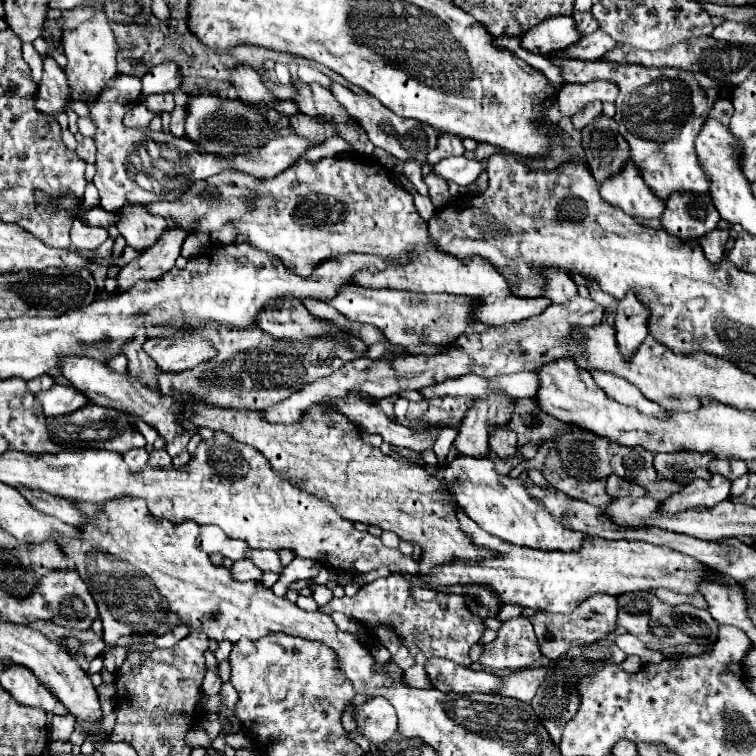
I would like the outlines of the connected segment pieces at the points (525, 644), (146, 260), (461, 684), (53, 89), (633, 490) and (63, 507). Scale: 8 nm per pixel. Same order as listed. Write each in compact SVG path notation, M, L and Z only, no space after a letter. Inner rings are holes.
M510 618L502 622L498 638L484 646L480 664L488 668L530 668L540 660L540 648L528 618Z
M168 226L168 232L160 236L160 244L152 248L152 252L142 252L130 264L122 266L116 276L116 294L130 290L140 280L158 280L164 272L168 272L176 258L180 256L180 246L184 242L184 232Z
M430 660L428 674L436 680L434 688L442 692L498 692L502 688L502 678L490 672L476 672L472 668L460 668L452 660Z
M44 56L42 60L44 60L44 74L38 84L36 110L42 114L56 116L70 102L68 82L66 82L64 70L56 64L56 60L52 56Z
M610 476L608 482L606 482L606 492L614 498L624 498L624 496L632 496L632 498L638 498L638 496L644 496L646 492L636 486L636 484L626 484L624 480L618 480L618 476Z
M16 486L16 489L30 502L36 510L44 512L58 520L77 527L89 523L89 518L74 508L72 504L67 504L67 500L43 494L38 491L28 490L24 486Z

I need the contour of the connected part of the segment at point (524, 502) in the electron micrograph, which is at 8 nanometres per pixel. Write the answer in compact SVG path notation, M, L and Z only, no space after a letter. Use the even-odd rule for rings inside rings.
M456 458L448 464L444 472L448 488L452 488L452 498L464 512L486 532L508 540L520 546L532 546L540 550L560 550L560 552L574 552L580 550L582 544L590 534L580 530L568 530L560 522L552 518L552 514L542 506L542 502L530 496L526 484L526 472L518 474L516 478L508 474L498 474L494 462L488 458ZM458 478L458 482L454 482Z

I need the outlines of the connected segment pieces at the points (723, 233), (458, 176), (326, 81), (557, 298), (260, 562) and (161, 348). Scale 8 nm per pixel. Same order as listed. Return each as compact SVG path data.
M714 230L714 232L708 232L708 236L704 236L700 240L700 246L704 250L704 256L712 262L712 264L718 264L722 258L724 258L724 246L726 246L726 240L728 240L728 230Z
M464 156L458 158L444 158L436 166L432 166L432 174L440 176L446 182L456 182L458 186L468 186L478 178L482 166L478 160L466 160Z
M299 66L298 76L304 83L318 83L327 90L331 90L331 80L318 69L311 66Z
M548 272L548 292L546 296L554 304L564 304L566 300L578 296L578 286L566 272Z
M252 550L252 552L248 552L248 558L250 558L258 568L262 568L264 572L270 570L270 572L282 574L282 564L280 564L280 558L278 558L276 552L268 552L268 550Z
M196 336L150 338L144 342L144 352L154 358L160 372L180 372L194 368L216 356L214 346Z

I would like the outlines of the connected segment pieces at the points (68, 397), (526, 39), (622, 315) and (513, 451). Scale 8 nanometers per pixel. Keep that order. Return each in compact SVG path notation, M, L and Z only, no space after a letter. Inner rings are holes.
M54 384L50 390L38 392L38 394L34 394L34 396L36 396L36 400L42 404L46 416L70 414L70 410L74 412L74 410L82 408L82 404L86 402L86 396L82 396L82 394L76 392L74 388L58 386L58 384Z
M554 16L524 32L524 36L520 36L520 46L532 54L546 56L548 52L568 48L568 44L574 44L576 40L580 40L580 34L576 32L572 16Z
M632 292L618 302L614 320L616 346L620 354L628 360L636 354L638 346L644 342L644 336L648 336L646 318L648 316L644 316L644 308L640 308L640 302L636 300L636 296L632 296Z
M498 428L490 432L490 450L500 458L500 460L510 460L518 456L518 446L516 446L516 432L510 428Z

